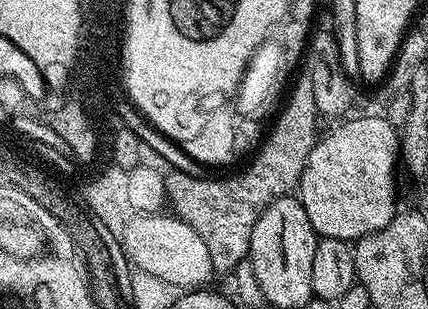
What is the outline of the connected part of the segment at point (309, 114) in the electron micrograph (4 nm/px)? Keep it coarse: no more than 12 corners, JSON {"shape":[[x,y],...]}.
{"shape":[[308,74],[253,165],[226,180],[177,166],[172,211],[218,273],[248,257],[255,222],[300,185],[319,139]]}

